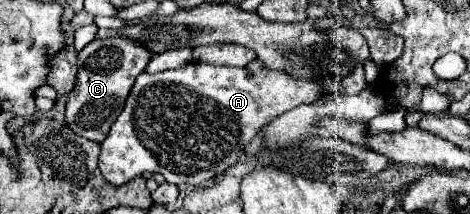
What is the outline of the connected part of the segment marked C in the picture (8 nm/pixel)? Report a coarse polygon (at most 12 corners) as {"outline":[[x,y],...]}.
{"outline":[[125,38],[77,54],[67,126],[103,142],[151,54]]}

